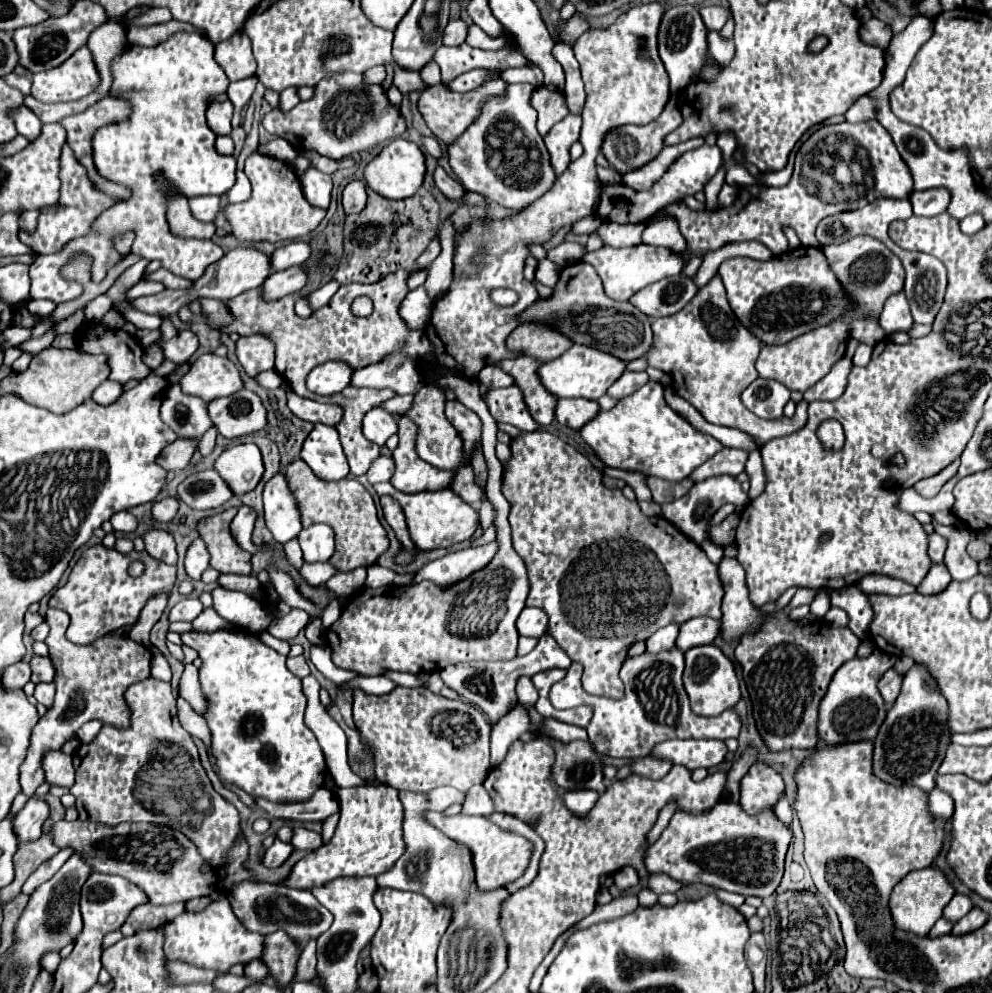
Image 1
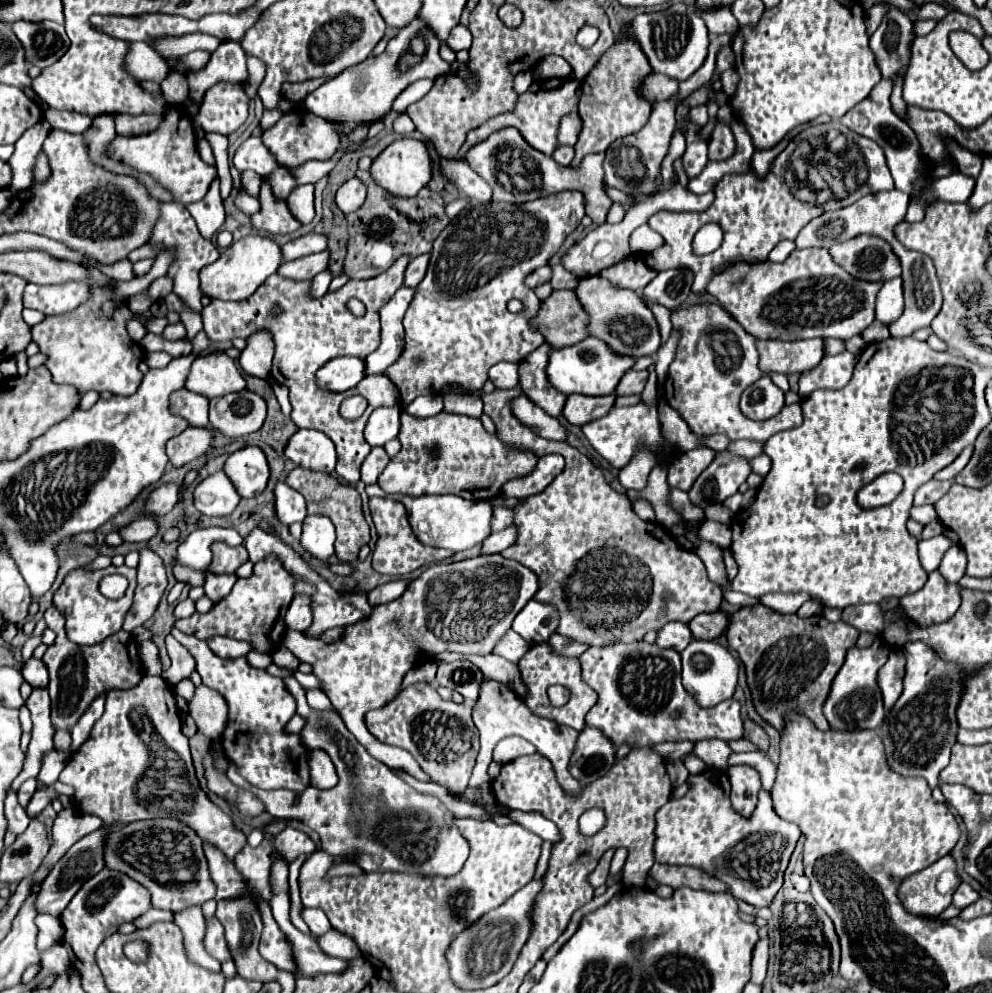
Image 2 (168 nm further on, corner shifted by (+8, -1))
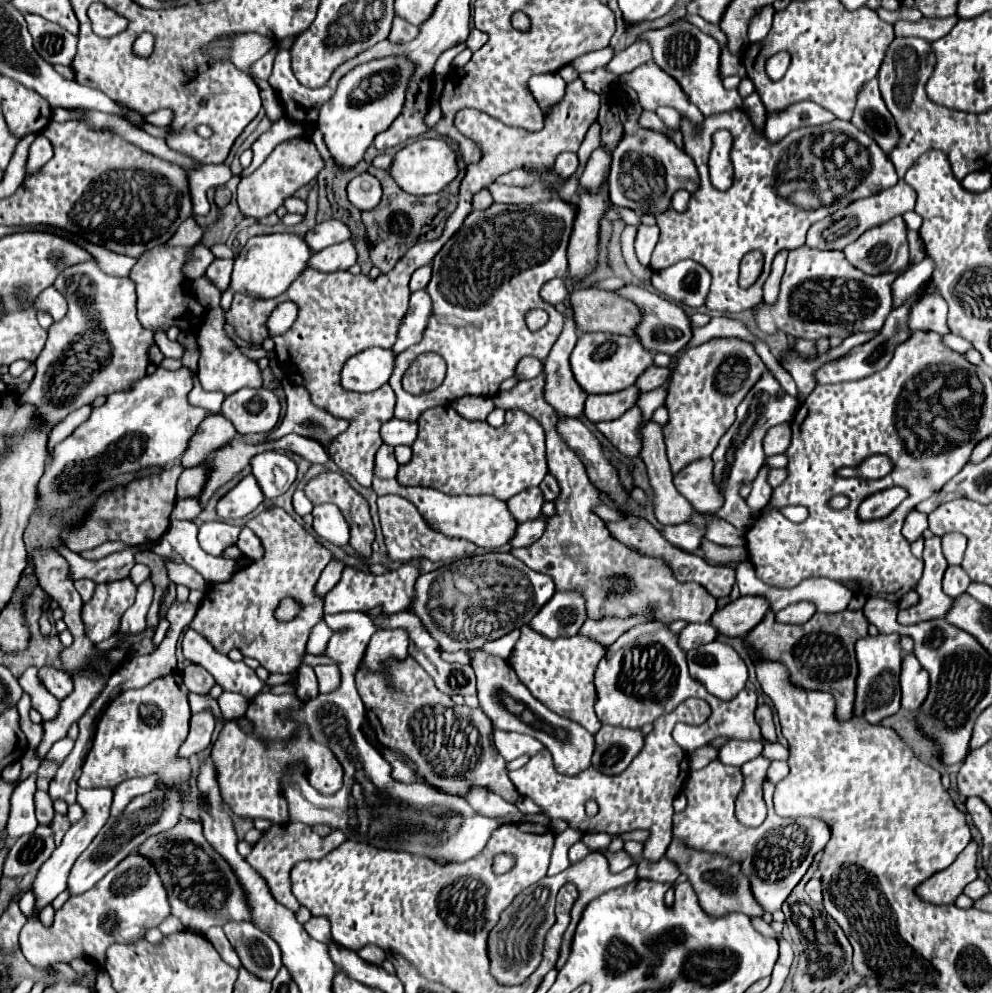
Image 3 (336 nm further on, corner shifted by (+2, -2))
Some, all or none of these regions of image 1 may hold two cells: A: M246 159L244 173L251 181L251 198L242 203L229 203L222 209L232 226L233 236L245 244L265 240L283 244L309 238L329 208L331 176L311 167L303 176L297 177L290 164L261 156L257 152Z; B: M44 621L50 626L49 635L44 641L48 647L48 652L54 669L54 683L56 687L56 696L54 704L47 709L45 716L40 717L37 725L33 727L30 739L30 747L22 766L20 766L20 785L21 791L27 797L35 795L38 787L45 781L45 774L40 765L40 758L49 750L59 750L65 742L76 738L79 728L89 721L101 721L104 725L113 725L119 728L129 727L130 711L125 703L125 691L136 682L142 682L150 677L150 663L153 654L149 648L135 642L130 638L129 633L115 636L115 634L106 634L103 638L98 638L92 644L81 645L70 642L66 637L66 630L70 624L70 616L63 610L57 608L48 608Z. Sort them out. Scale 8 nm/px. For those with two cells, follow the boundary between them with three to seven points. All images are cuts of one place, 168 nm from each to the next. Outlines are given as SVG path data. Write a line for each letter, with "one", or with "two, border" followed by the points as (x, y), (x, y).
A: two, border (300, 177), (300, 189), (304, 197), (312, 205), (326, 210)
B: one

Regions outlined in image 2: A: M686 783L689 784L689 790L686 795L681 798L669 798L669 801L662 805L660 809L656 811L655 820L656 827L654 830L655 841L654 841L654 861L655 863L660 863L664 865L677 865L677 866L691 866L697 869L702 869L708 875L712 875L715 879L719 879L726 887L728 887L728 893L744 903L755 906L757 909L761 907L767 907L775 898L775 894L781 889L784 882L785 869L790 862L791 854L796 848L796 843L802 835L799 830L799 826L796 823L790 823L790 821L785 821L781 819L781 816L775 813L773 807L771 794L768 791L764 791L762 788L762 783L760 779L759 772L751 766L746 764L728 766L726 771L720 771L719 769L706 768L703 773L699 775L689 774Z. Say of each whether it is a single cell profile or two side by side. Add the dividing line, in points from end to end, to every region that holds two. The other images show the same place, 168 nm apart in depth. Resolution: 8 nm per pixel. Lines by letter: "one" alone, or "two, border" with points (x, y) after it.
A: two, border (726, 771), (729, 801), (740, 814), (748, 815), (754, 808), (761, 787)

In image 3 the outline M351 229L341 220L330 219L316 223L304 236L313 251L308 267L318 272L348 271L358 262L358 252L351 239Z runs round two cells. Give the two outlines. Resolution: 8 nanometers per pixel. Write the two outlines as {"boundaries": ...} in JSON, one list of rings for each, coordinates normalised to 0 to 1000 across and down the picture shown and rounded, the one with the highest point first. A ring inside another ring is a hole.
{"boundaries":[[[[333,221],[319,225],[306,238],[309,247],[314,253],[322,254],[324,251],[335,248],[335,246],[343,246],[348,242],[354,241],[354,231],[344,222]]],[[[352,241],[316,255],[310,269],[319,270],[324,275],[333,275],[351,273],[359,264],[361,264],[361,254],[358,245]]]]}

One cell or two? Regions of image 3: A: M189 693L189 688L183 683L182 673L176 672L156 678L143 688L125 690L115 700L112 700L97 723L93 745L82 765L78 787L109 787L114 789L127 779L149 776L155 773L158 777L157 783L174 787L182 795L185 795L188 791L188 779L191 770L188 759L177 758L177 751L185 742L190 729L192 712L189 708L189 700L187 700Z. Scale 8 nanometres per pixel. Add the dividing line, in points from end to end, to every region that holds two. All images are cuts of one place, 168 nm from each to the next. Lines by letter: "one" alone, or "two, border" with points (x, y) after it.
A: one

